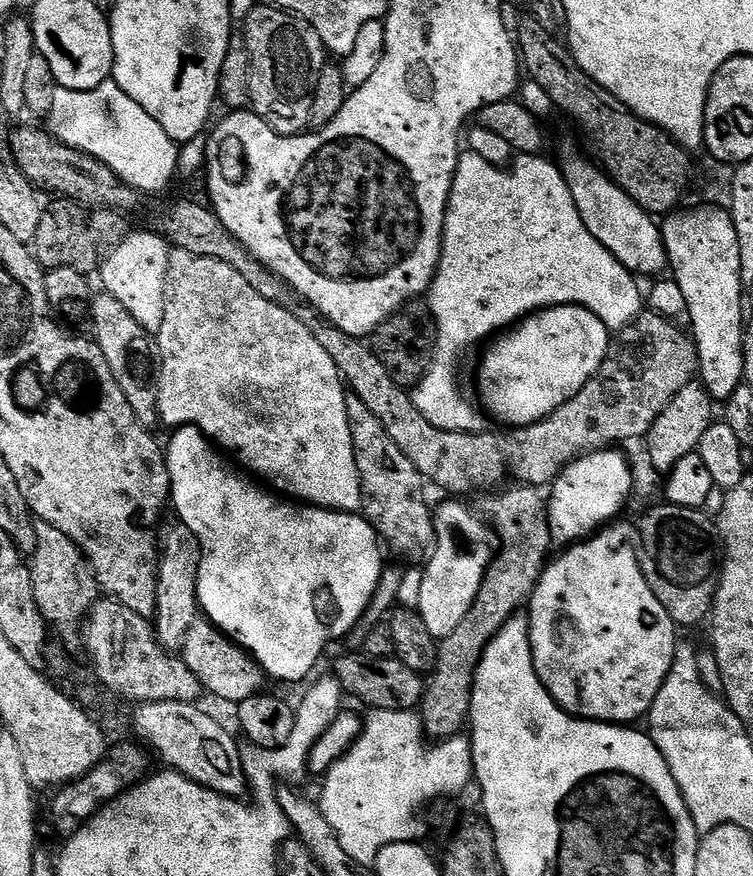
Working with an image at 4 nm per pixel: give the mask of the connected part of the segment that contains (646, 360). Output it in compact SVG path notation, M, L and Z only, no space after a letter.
M644 314L641 315L640 319L632 325L631 328L624 329L622 333L622 339L624 339L624 345L620 348L620 353L613 355L611 359L605 363L604 367L600 369L598 373L598 379L591 380L591 382L586 385L577 396L570 398L570 402L566 402L561 406L557 412L552 412L544 420L539 420L537 424L530 424L527 428L523 430L500 430L504 432L491 432L491 430L485 430L482 432L447 432L446 430L438 430L430 424L422 414L422 410L418 410L416 405L416 400L414 399L413 393L407 388L403 388L398 381L392 378L390 370L386 370L386 366L382 362L382 358L378 358L375 347L371 343L365 342L363 339L347 336L341 328L335 328L333 324L327 322L320 322L320 325L315 325L314 331L318 342L322 342L322 346L328 351L330 356L334 358L334 362L340 368L340 374L344 377L345 381L350 385L351 391L361 396L362 399L368 403L367 411L382 422L384 429L388 431L390 436L394 438L394 442L398 442L398 446L402 446L402 450L407 454L414 466L419 472L424 475L425 481L429 485L437 484L444 492L452 492L453 497L456 498L468 498L471 492L480 492L483 488L496 488L499 489L507 476L513 476L513 481L519 482L524 486L531 486L533 488L543 489L545 486L551 485L555 481L556 477L564 471L565 468L571 466L575 460L581 460L583 456L590 455L591 452L602 452L611 449L613 446L624 446L627 440L636 440L639 438L647 437L648 433L651 432L654 422L659 418L662 413L666 410L666 406L670 406L670 402L675 398L681 390L688 384L693 383L697 379L700 370L700 355L696 349L696 341L687 331L685 333L679 328L680 324L673 322L666 316L657 314Z

